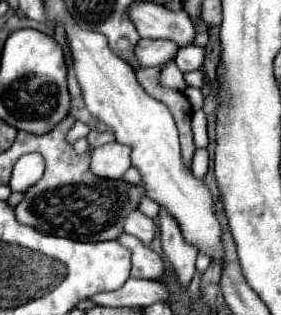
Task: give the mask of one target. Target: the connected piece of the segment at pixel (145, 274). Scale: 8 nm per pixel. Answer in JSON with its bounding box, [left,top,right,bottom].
[116,232,164,280]

